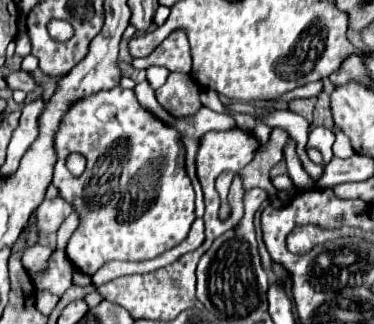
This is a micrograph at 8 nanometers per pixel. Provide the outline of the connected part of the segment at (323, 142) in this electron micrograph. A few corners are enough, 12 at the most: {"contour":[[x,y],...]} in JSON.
{"contour":[[325,126],[311,130],[307,146],[321,150],[325,164],[331,152],[335,134]]}

